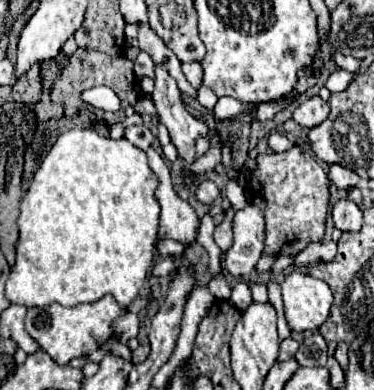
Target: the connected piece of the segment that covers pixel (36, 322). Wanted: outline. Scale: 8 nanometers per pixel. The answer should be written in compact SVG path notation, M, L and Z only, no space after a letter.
M105 295L99 301L89 303L89 305L79 303L73 307L63 307L63 305L55 303L45 309L33 307L27 311L25 331L39 343L39 347L43 351L47 351L51 355L51 359L57 365L67 365L71 359L89 355L89 353L97 351L105 341L109 341L113 319L117 319L123 313L125 313L125 309L121 309L119 303L111 295Z

